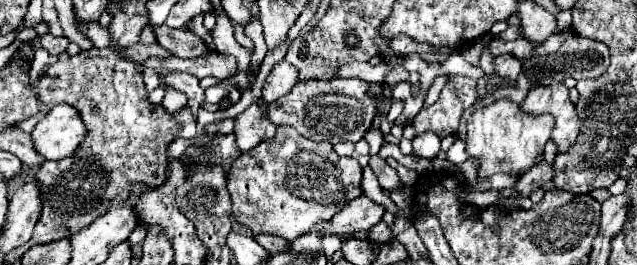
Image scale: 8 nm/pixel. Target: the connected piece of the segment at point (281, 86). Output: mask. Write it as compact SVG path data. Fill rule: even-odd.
M281 60L279 64L273 66L269 76L265 78L261 100L271 104L277 98L281 98L283 94L287 94L295 84L297 84L297 70L293 70L293 66L289 66L289 62Z

